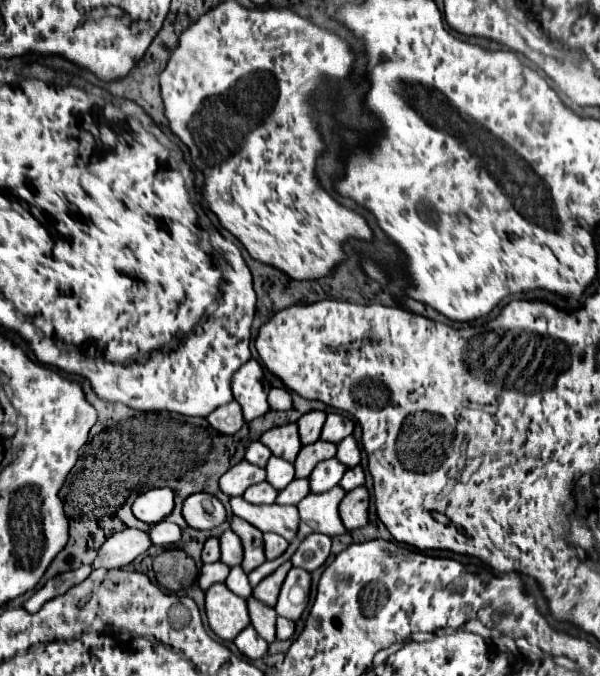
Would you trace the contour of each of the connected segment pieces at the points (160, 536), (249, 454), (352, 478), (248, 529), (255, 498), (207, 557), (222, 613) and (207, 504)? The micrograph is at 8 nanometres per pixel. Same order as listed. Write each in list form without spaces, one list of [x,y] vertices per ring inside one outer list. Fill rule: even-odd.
[[[160,521],[150,529],[148,535],[152,545],[172,545],[180,541],[180,527],[168,521]]]
[[[254,441],[254,443],[250,443],[248,447],[246,447],[246,455],[244,455],[244,459],[248,461],[248,463],[252,463],[252,465],[258,465],[258,467],[262,467],[262,465],[266,465],[266,461],[270,459],[270,449],[266,449],[260,441]]]
[[[356,465],[356,467],[352,467],[352,469],[346,469],[346,473],[344,473],[344,477],[340,479],[338,485],[340,485],[344,491],[352,491],[352,489],[364,485],[364,471],[362,471],[362,467]]]
[[[232,517],[230,521],[230,529],[240,537],[242,547],[244,547],[244,561],[242,561],[242,569],[244,573],[250,573],[252,569],[256,569],[258,565],[262,565],[266,561],[264,557],[264,541],[262,541],[262,533],[258,529],[254,529],[250,523],[242,521],[240,517]]]
[[[262,481],[262,483],[256,483],[256,485],[248,487],[248,489],[244,491],[244,495],[242,495],[242,497],[244,497],[248,503],[262,505],[262,503],[274,503],[276,495],[278,495],[278,491],[276,491],[270,483]]]
[[[210,537],[210,539],[204,543],[204,549],[202,549],[202,563],[216,563],[218,559],[220,559],[218,539],[216,539],[216,537]]]
[[[224,583],[212,585],[206,591],[204,609],[210,629],[224,641],[232,641],[242,629],[250,625],[244,599],[234,595]]]
[[[196,493],[184,499],[182,515],[192,529],[212,529],[224,523],[226,509],[214,495]]]

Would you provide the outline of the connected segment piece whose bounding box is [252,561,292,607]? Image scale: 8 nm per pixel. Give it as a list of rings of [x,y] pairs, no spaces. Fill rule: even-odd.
[[[286,561],[284,565],[280,565],[280,567],[270,575],[270,577],[262,579],[262,583],[254,587],[252,595],[254,595],[258,601],[266,603],[268,607],[274,607],[274,601],[278,599],[278,589],[282,587],[282,583],[284,583],[286,573],[290,571],[290,567],[292,567],[290,561]]]

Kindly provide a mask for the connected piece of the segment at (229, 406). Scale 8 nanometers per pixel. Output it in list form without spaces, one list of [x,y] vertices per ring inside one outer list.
[[[230,401],[218,409],[214,409],[206,421],[218,431],[218,433],[224,433],[224,435],[234,435],[242,425],[242,409],[236,401]]]

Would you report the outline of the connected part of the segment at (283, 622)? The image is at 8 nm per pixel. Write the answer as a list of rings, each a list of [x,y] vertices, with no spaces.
[[[278,617],[276,619],[276,639],[284,641],[284,639],[290,639],[292,635],[294,635],[294,621]]]

